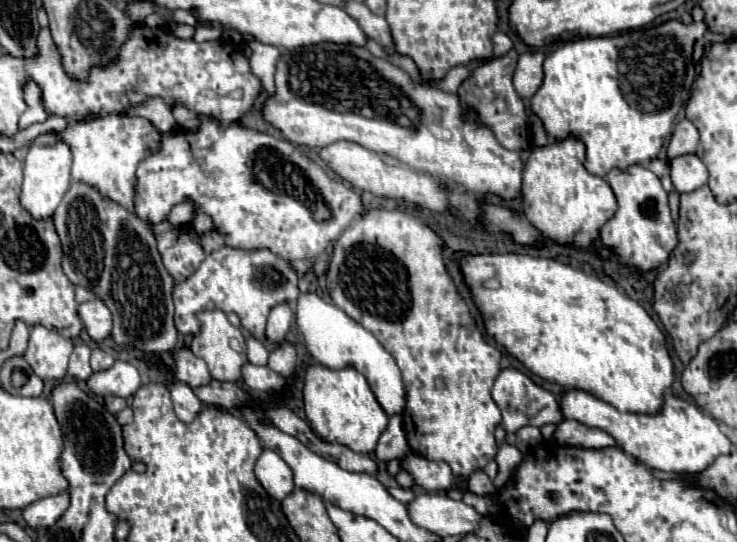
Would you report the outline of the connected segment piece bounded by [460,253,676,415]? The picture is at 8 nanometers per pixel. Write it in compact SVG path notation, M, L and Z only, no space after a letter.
M508 253L508 255L460 255L462 259L462 271L466 277L468 287L474 293L476 305L484 315L484 323L486 323L486 331L510 353L514 355L526 369L530 369L534 375L546 379L546 381L554 381L558 385L562 385L564 389L580 389L580 391L588 391L592 395L596 395L598 399L614 405L618 411L628 411L628 413L646 413L646 415L656 415L662 407L664 401L664 393L672 387L676 373L674 373L674 363L672 357L668 353L666 347L666 337L660 331L660 327L654 323L654 319L646 313L646 309L642 305L638 305L634 299L630 299L628 295L620 293L616 287L600 281L594 275L586 275L584 271L572 269L570 265L558 263L554 259L544 259L544 257L530 257L530 255L516 255L516 253Z

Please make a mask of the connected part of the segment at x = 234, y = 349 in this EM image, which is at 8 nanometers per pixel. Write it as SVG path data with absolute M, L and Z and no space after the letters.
M204 311L200 313L200 331L198 335L192 337L190 349L196 357L204 359L210 375L218 381L238 381L240 379L240 367L244 363L248 363L246 359L246 343L244 343L244 335L238 327L234 327L224 311Z

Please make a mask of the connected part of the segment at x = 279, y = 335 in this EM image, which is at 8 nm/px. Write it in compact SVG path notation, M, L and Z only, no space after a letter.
M278 303L276 307L272 307L270 315L268 315L268 327L266 327L266 337L272 343L280 343L284 341L290 323L292 323L292 309L290 303Z

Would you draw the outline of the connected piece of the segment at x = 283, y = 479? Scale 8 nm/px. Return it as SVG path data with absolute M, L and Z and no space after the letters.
M264 449L262 451L262 455L256 461L256 469L254 471L256 471L256 477L262 483L262 487L274 499L282 501L286 495L290 495L294 491L292 469L272 449Z

